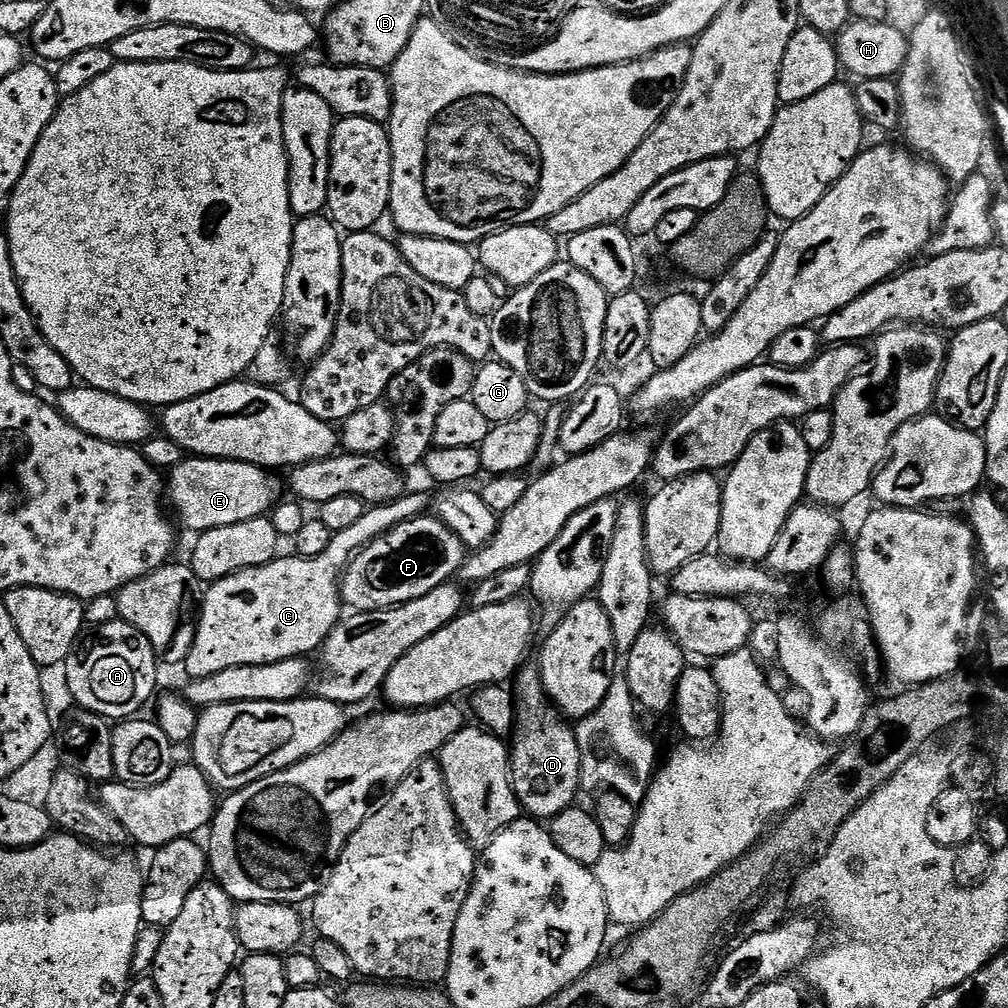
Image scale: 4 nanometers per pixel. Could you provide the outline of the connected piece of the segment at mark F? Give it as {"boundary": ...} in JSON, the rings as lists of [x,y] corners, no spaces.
{"boundary":[[[435,515],[415,516],[371,540],[353,555],[340,578],[340,598],[347,607],[348,604],[352,607],[353,613],[396,608],[449,583],[459,573],[465,559],[466,549],[458,534],[450,531]]]}

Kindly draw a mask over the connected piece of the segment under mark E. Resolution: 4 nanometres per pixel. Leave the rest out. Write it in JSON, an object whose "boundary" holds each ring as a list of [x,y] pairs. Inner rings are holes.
{"boundary":[[[186,458],[167,473],[166,496],[170,508],[172,504],[176,511],[175,519],[180,519],[192,534],[199,534],[218,526],[267,517],[281,499],[279,482],[268,476],[271,475],[265,469],[237,460]]]}

